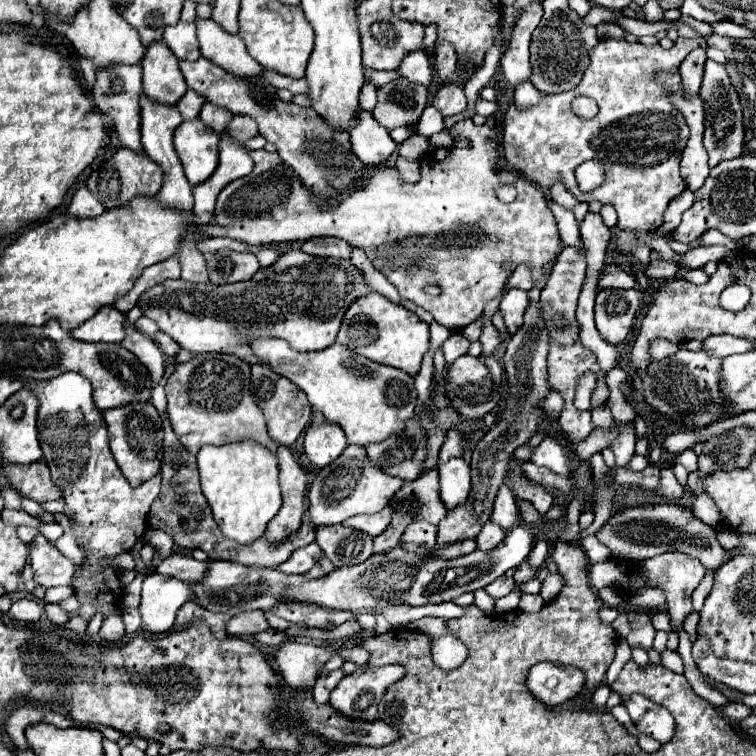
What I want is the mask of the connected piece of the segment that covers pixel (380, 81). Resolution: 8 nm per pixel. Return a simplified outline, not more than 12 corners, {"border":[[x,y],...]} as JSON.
{"border":[[366,72],[366,80],[384,86],[400,78],[400,72]]}

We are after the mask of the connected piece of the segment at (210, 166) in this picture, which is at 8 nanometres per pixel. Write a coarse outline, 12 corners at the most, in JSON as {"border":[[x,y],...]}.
{"border":[[200,118],[182,122],[174,148],[188,182],[218,168],[218,134]]}

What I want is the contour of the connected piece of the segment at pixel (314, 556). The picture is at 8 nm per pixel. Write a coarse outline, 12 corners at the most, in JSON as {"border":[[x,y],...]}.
{"border":[[312,542],[278,568],[284,574],[306,574],[324,552]]}

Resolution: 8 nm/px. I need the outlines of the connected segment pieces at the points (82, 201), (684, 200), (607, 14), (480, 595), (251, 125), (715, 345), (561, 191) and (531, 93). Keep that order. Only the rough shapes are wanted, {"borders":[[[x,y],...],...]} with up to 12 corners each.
{"borders":[[[78,188],[68,206],[74,218],[96,218],[104,206],[88,188]],[[688,189],[664,212],[662,226],[652,236],[669,235],[691,208],[695,195]],[[594,6],[583,21],[597,26],[604,22],[615,22],[617,13]],[[486,590],[474,592],[474,604],[490,614],[496,600],[486,594]],[[234,116],[226,126],[232,138],[246,142],[258,134],[250,116]],[[710,336],[702,350],[710,356],[726,358],[748,352],[752,340],[728,336]],[[552,184],[550,198],[564,208],[574,208],[578,200],[562,184]],[[530,84],[516,86],[514,102],[520,108],[538,104],[542,94]]]}

